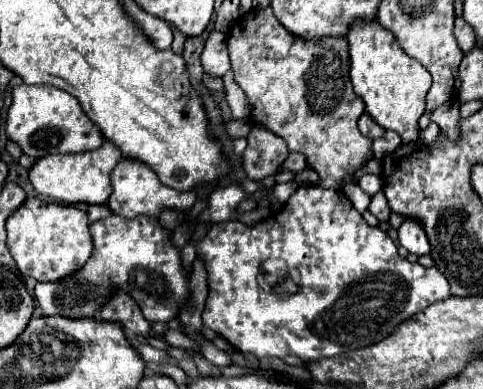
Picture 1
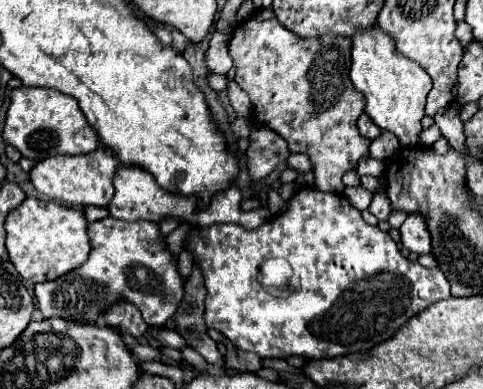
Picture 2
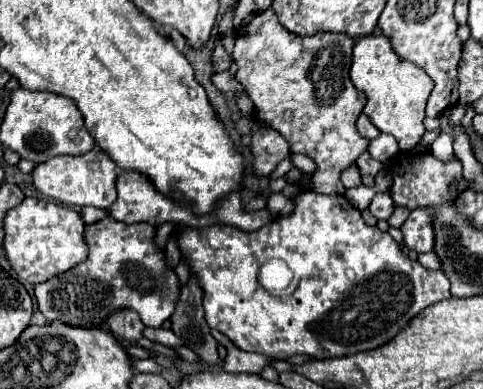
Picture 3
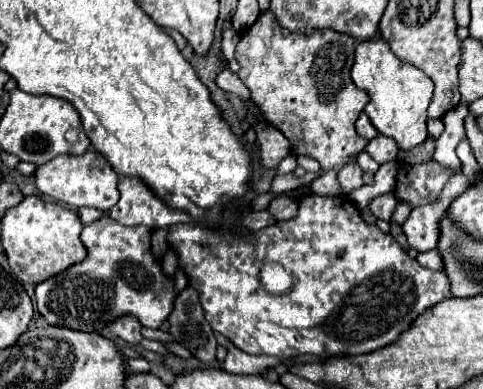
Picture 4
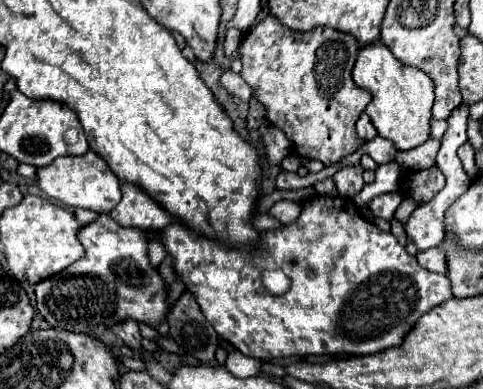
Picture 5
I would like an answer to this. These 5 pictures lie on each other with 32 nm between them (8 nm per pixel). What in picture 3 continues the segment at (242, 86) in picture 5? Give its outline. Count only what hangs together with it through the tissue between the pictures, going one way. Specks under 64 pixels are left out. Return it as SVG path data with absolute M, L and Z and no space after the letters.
M216 72L214 76L212 76L212 84L218 88L218 90L222 90L222 92L232 92L232 90L242 90L242 86L236 82L236 78L234 76L230 76L230 72Z

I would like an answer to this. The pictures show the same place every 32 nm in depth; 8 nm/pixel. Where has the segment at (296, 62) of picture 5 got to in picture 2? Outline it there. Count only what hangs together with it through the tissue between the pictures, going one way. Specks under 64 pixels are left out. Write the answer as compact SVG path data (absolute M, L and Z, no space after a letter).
M272 8L254 10L246 20L238 22L232 30L228 52L236 68L236 82L250 96L254 116L258 122L272 128L286 142L290 152L302 152L310 158L316 174L316 188L328 192L342 192L342 176L356 170L358 160L368 156L370 140L360 136L356 120L364 110L364 98L354 92L350 82L350 38L344 36L320 36L300 38L286 30L274 16Z

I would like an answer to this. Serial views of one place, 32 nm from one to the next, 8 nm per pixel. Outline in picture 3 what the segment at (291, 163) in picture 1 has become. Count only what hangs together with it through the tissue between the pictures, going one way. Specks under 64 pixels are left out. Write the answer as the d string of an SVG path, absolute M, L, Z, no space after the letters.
M292 154L290 160L292 160L292 166L298 168L298 170L302 170L304 174L314 174L316 172L314 162L308 156L304 156L304 154Z

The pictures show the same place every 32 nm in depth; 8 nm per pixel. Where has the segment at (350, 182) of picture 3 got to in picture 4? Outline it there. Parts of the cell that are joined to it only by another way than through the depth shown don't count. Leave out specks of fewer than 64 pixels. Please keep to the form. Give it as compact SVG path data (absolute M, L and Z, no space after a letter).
M350 162L348 166L344 166L340 172L338 172L338 182L342 184L344 188L344 194L348 194L350 190L354 188L360 188L364 182L362 182L362 170L356 162Z

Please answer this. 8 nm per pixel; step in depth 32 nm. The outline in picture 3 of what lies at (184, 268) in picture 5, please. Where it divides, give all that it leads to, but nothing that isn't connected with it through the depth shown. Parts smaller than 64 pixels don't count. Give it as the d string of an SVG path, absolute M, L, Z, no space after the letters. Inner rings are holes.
M304 190L294 198L294 210L288 216L280 216L280 218L272 220L270 224L262 226L260 230L244 232L244 230L240 230L236 226L228 226L228 224L214 224L214 226L206 226L206 228L182 228L180 236L178 236L178 244L180 244L182 254L190 262L190 270L196 272L200 276L200 284L204 284L204 310L206 310L208 326L220 330L240 350L258 352L258 354L264 354L264 356L270 356L270 358L276 358L276 360L286 360L294 354L306 354L306 356L312 356L312 358L324 358L324 356L334 358L334 356L346 356L346 354L372 350L372 348L392 340L400 332L400 328L404 328L424 308L428 308L428 306L432 306L432 304L436 304L444 298L450 298L450 282L448 282L448 278L444 276L442 270L428 270L428 268L420 266L418 262L410 260L408 256L404 256L402 250L398 248L398 244L394 242L394 238L388 232L382 232L378 226L368 226L362 220L360 210L354 208L346 200L346 196L342 196L342 194L326 196L326 194L318 194L314 190ZM272 258L282 258L292 268L292 272L298 276L298 288L292 292L292 296L280 298L280 296L272 296L262 286L258 288L258 264L262 266L264 262L268 262Z

